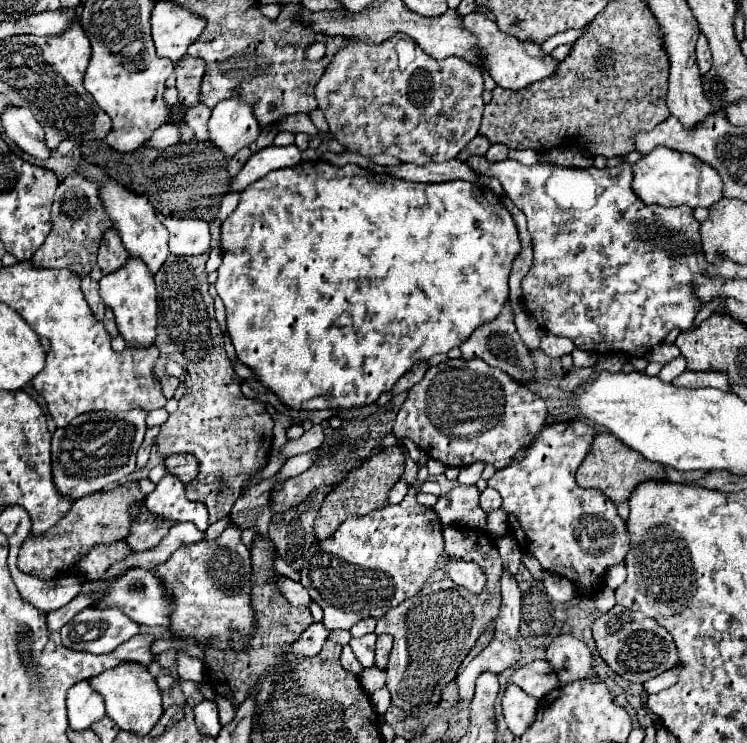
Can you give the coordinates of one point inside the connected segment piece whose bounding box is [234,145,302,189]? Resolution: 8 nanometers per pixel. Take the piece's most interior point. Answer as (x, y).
(261, 163)

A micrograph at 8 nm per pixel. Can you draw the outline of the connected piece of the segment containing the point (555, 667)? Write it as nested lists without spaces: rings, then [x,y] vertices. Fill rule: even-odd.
[[[572,635],[556,637],[546,649],[546,659],[552,665],[552,671],[558,675],[560,685],[572,683],[576,679],[596,677],[588,647]]]

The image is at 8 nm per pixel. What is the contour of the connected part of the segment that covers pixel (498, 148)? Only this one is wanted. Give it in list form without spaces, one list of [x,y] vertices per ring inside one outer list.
[[[492,145],[486,153],[486,159],[488,161],[502,161],[502,159],[508,159],[508,147],[506,145]]]

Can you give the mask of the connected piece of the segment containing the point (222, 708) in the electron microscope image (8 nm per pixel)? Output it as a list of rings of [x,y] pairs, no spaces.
[[[216,697],[216,705],[218,705],[218,713],[220,713],[220,723],[222,725],[228,725],[232,719],[234,719],[234,707],[228,699],[222,699],[222,697]]]

